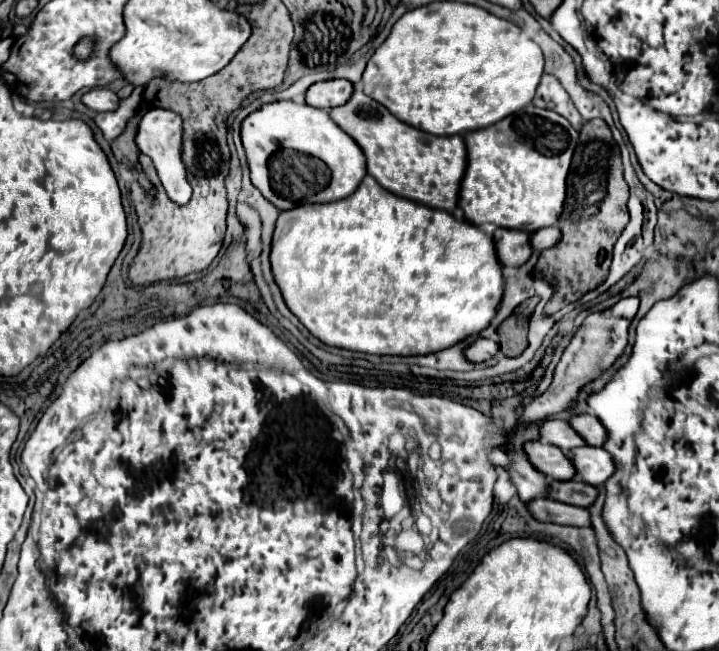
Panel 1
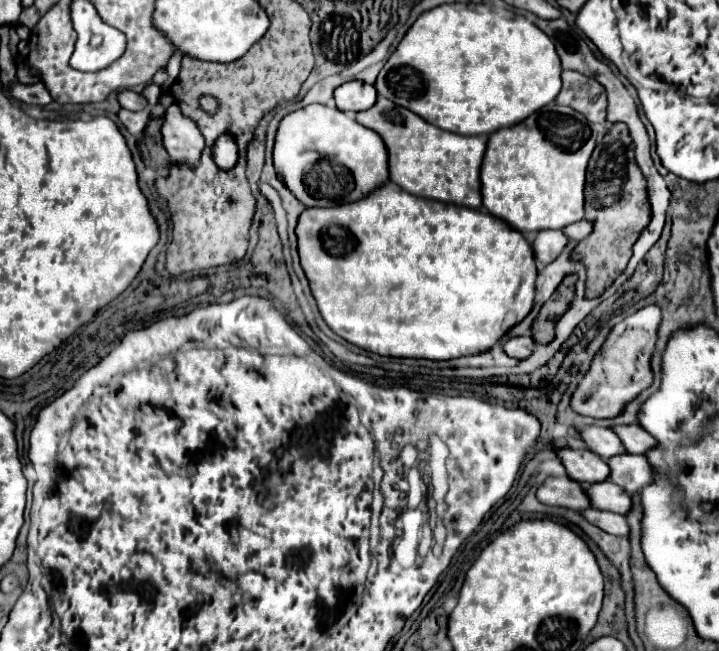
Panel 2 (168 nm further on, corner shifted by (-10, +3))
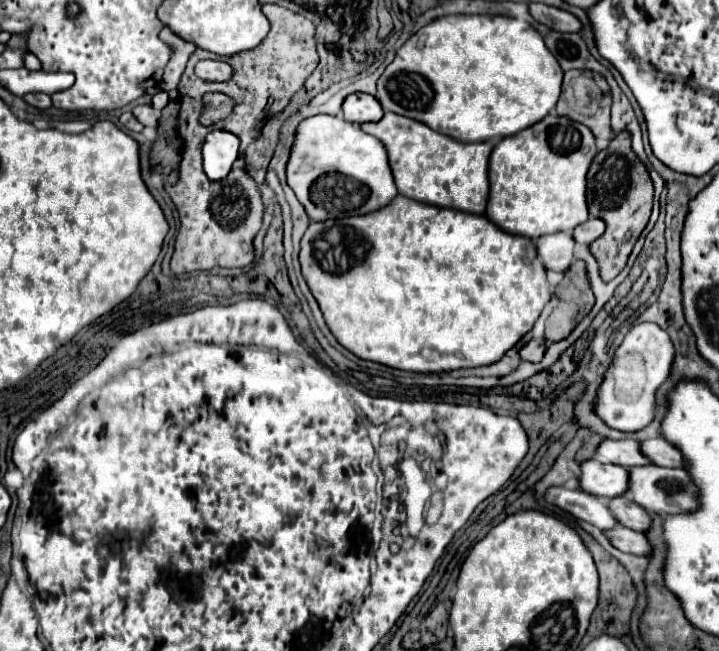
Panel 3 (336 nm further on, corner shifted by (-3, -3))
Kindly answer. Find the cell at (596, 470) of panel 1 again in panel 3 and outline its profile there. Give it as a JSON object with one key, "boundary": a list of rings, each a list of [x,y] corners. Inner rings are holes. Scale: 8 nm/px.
{"boundary":[[[655,464],[649,466],[633,466],[629,468],[629,490],[627,494],[643,508],[653,510],[657,514],[677,514],[685,510],[693,510],[697,506],[697,488],[689,480],[683,468],[661,468]]]}

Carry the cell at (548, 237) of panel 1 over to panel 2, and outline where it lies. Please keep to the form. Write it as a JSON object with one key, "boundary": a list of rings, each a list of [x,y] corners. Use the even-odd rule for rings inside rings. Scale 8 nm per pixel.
{"boundary":[[[580,220],[580,222],[570,224],[568,228],[564,228],[564,234],[570,240],[576,240],[576,242],[580,242],[582,238],[586,238],[590,232],[592,232],[592,222],[588,222],[588,220]]]}

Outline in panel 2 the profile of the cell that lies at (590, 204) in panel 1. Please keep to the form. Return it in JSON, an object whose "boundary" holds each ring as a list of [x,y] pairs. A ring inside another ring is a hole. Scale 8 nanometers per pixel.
{"boundary":[[[622,122],[614,124],[592,152],[586,184],[586,218],[594,222],[594,230],[576,246],[576,256],[584,260],[588,268],[586,296],[594,298],[610,288],[610,284],[624,272],[634,242],[652,218],[646,178],[634,160],[634,142],[628,126]]]}

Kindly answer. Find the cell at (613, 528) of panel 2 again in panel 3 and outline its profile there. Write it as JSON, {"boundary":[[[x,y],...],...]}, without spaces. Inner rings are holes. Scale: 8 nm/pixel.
{"boundary":[[[617,524],[613,530],[605,530],[603,534],[621,552],[631,552],[631,554],[637,554],[637,556],[647,556],[649,554],[649,542],[647,542],[643,532],[627,530],[627,528]]]}

